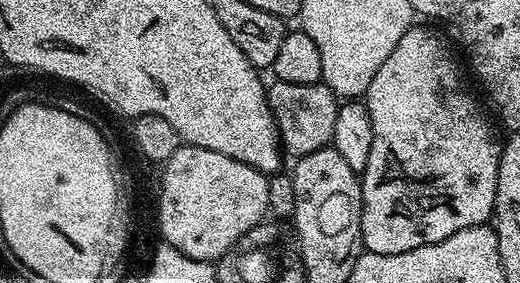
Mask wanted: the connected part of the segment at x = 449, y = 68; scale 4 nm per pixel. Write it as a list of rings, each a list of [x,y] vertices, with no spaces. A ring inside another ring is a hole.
[[[411,26],[400,37],[400,45],[380,65],[364,96],[372,117],[372,153],[368,153],[368,165],[360,172],[362,245],[366,251],[381,255],[408,253],[444,241],[460,229],[483,226],[494,214],[503,144],[500,139],[498,143],[485,109],[470,92],[462,76],[463,64],[458,64],[446,48],[447,40],[418,26]]]

